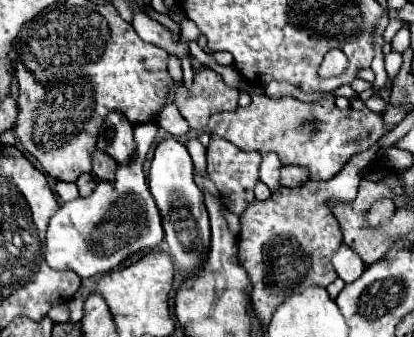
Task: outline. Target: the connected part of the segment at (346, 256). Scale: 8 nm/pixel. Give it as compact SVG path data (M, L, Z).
M341 243L341 247L333 253L331 265L335 267L337 275L339 275L345 283L353 283L353 281L359 279L361 273L365 271L365 263L363 263L363 259L359 257L359 253L357 253L353 247L345 245L345 243Z

